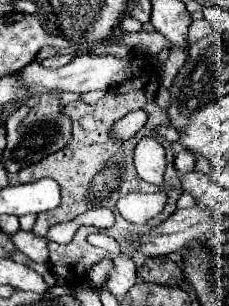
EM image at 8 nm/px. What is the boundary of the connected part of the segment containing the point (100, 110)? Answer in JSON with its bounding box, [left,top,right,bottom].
[19,67,183,255]

